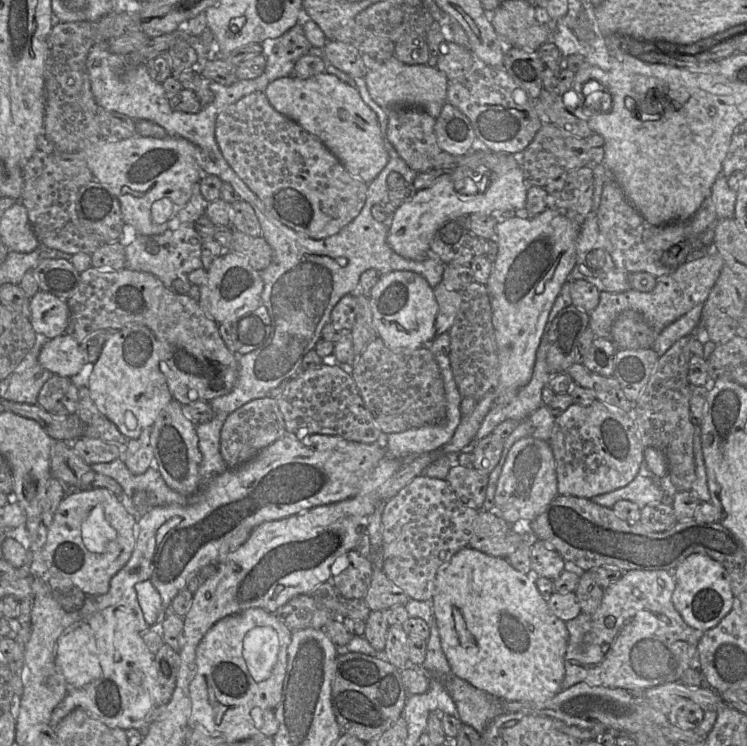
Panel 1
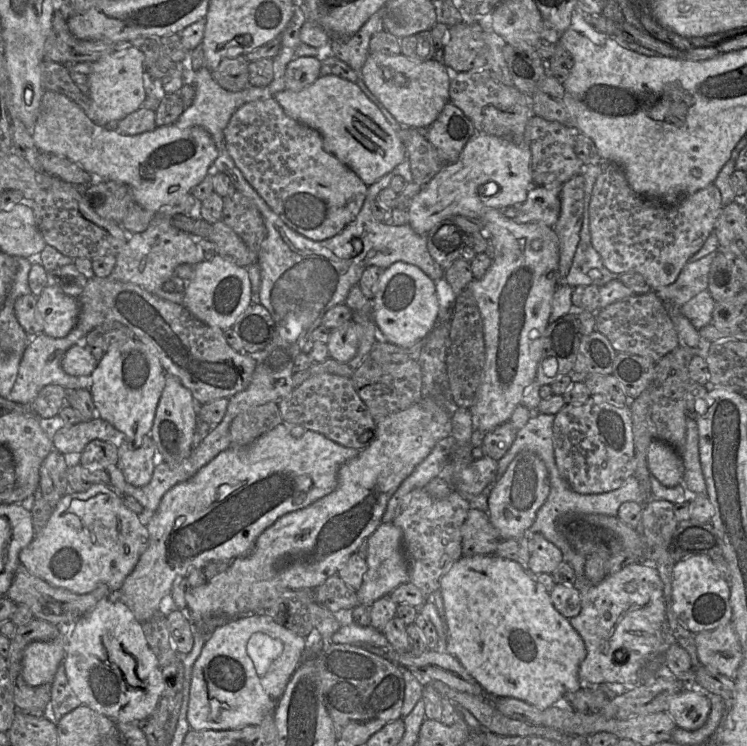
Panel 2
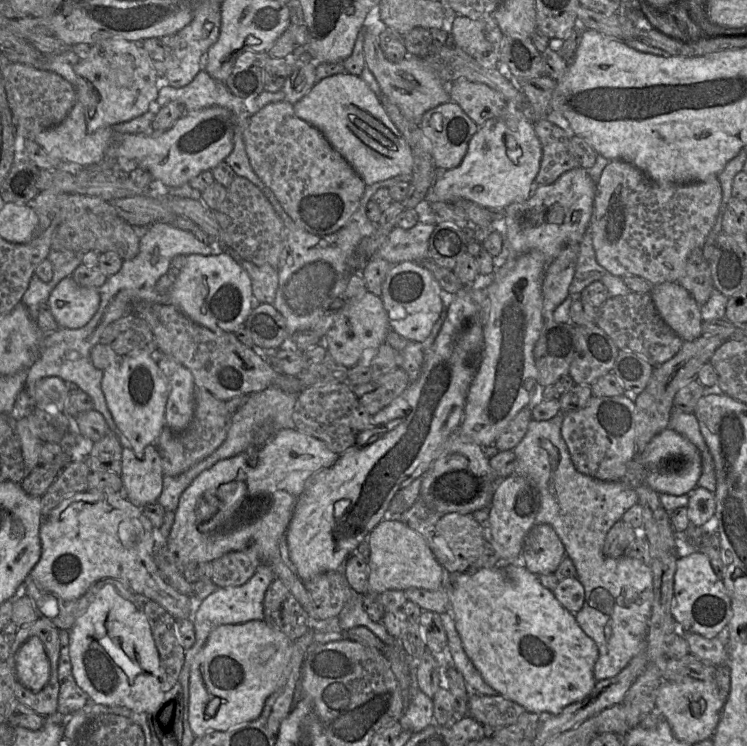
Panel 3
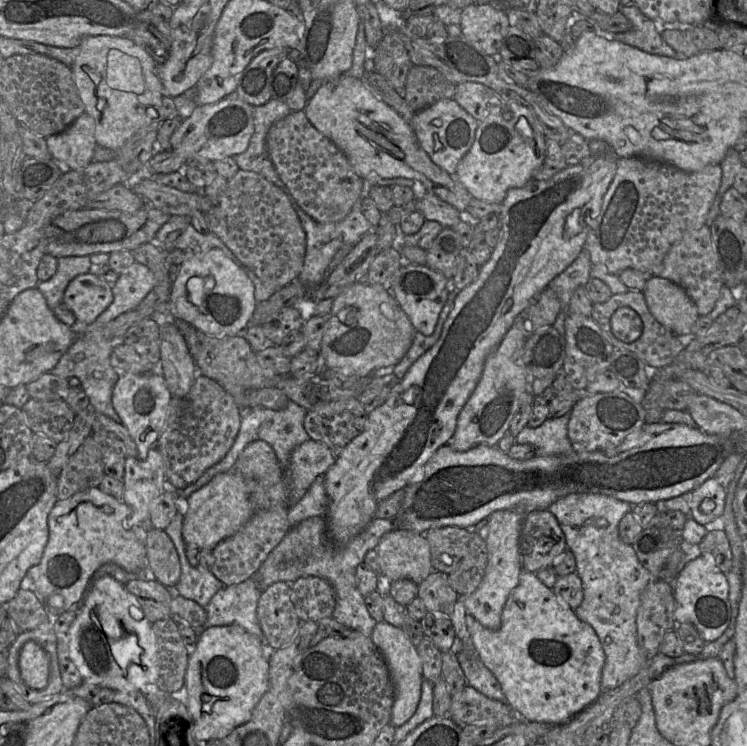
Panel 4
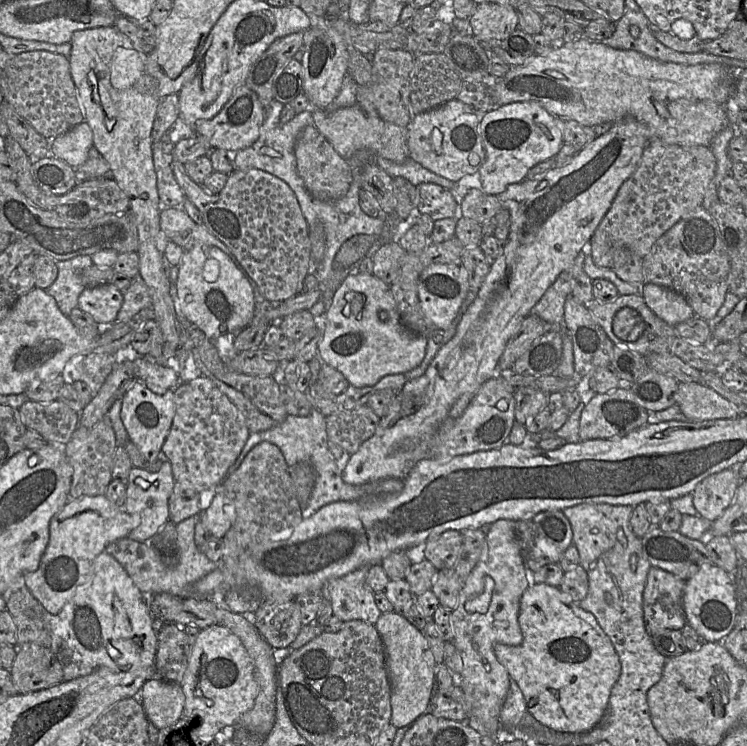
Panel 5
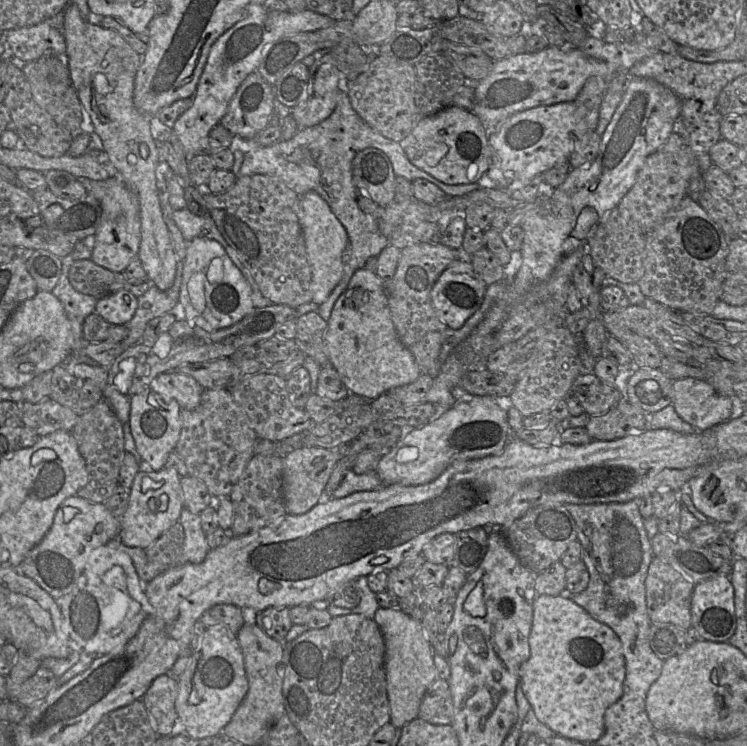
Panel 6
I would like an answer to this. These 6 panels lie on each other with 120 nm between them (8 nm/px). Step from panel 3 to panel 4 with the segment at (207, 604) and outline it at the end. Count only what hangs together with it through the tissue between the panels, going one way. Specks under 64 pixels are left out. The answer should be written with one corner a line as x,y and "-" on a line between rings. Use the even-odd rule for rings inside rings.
317,477
304,496
288,511
288,521
295,527
310,517
326,519
329,499
325,490
324,479
-
249,578
240,584
224,586
212,597
209,604
205,607
207,620
204,628
237,625
258,637
266,645
266,638
257,617
258,602
261,593
262,591
254,578

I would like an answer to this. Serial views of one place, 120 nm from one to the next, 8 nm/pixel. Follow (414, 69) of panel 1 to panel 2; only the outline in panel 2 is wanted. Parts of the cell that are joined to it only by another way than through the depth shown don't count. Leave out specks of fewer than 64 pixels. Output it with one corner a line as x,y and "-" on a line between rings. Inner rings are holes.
370,52
361,71
368,89
396,121
405,127
426,130
449,102
449,89
453,73
443,62
435,58
417,61
403,54
385,55
379,52

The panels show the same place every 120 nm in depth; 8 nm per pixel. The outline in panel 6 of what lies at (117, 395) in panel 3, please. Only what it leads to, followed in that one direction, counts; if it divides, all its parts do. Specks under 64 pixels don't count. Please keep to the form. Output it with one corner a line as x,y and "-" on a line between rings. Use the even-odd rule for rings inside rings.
150,388
130,397
130,403
129,426
136,449
153,471
160,471
164,468
168,455
174,451
179,440
182,408
175,400
170,403
165,402
158,393

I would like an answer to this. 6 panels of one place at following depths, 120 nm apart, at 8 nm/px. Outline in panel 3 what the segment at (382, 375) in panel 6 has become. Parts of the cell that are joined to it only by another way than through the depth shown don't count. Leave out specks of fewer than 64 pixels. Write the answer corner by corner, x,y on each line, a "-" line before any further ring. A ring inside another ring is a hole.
367,291
362,297
347,299
344,306
337,310
333,324
320,344
325,345
328,355
336,363
351,368
367,353
385,343
389,330
388,316
381,296

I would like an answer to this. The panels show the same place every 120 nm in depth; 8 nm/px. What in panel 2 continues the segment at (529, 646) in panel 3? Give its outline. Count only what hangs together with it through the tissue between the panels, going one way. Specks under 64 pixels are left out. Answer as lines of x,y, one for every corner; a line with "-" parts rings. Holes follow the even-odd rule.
492,555
462,556
440,580
439,591
442,595
445,627
447,635
447,653
455,656
466,671
479,683
488,697
511,697
527,702
537,708
544,709
559,704
570,694
577,692
584,684
578,675
579,666
586,657
586,648
583,639
571,626
569,619
561,615
553,606
550,593
544,586
532,577
532,572
524,570
517,562

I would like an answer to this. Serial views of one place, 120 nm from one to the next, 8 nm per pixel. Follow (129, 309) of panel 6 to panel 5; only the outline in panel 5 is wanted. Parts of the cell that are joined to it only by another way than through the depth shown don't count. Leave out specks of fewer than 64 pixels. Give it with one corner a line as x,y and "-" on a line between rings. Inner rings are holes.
111,282
86,287
78,298
78,307
90,314
98,324
113,324
123,304
124,294

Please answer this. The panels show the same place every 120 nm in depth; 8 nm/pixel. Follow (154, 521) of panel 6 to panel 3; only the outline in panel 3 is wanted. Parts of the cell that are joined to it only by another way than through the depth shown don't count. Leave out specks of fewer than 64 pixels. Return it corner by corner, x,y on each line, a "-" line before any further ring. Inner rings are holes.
147,445
141,459
122,446
121,466
123,495
137,507
157,502
164,474
156,446

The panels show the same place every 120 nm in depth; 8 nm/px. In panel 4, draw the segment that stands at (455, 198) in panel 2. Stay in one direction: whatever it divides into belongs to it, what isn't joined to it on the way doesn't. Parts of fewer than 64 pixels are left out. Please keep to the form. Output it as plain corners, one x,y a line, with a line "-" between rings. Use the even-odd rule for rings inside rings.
502,102
478,123
475,140
460,161
455,176
472,197
489,203
501,204
509,189
522,187
533,179
533,174
542,165
545,155
546,135
530,109
521,103

